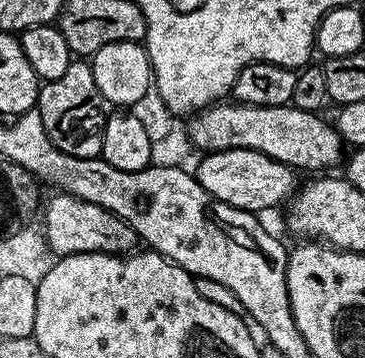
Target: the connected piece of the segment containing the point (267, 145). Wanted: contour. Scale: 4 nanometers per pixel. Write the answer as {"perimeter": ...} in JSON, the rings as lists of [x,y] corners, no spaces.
{"perimeter":[[[222,100],[205,110],[199,110],[197,114],[189,119],[188,129],[190,141],[202,152],[213,152],[215,150],[231,150],[232,148],[248,148],[256,152],[264,152],[264,156],[272,156],[280,160],[285,166],[294,167],[295,171],[314,170],[310,172],[326,172],[329,166],[334,166],[343,161],[344,143],[338,135],[337,129],[330,126],[322,119],[321,113],[313,110],[301,110],[295,106],[246,106],[243,102],[233,100]]]}

